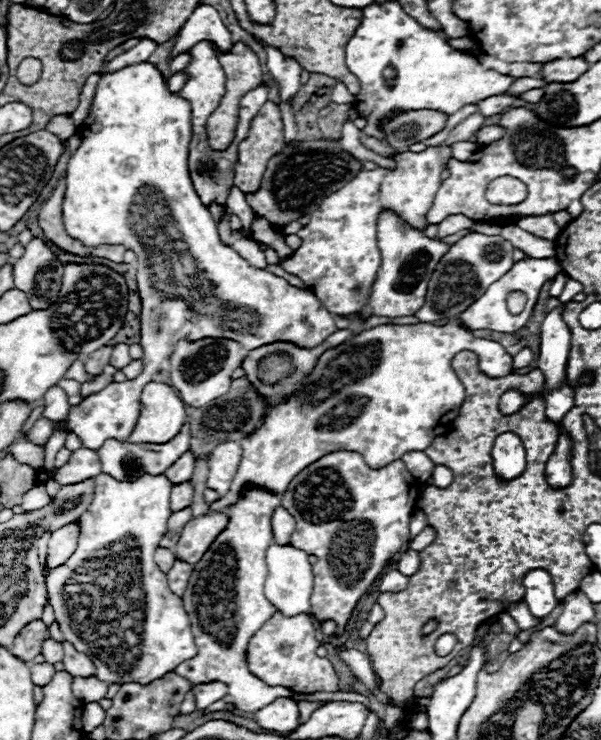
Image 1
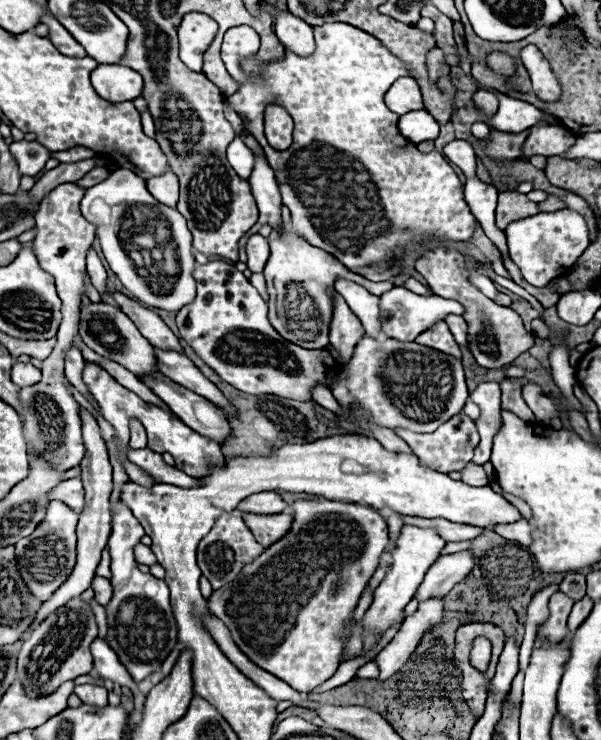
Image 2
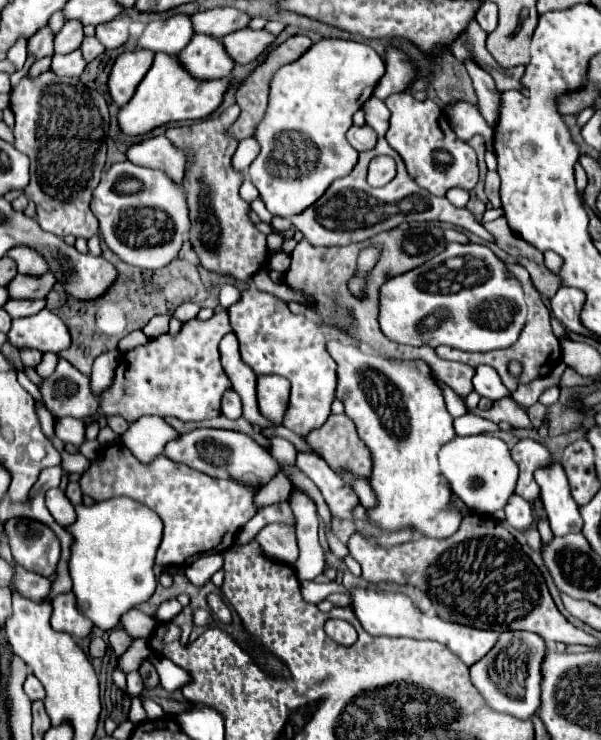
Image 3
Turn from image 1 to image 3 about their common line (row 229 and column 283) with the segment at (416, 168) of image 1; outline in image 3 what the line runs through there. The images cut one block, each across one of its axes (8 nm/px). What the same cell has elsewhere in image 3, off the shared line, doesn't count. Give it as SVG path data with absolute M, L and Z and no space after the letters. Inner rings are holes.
M246 288L242 298L228 308L232 330L240 342L242 360L256 374L278 374L290 380L292 394L282 424L298 436L320 428L330 412L336 388L336 362L326 352L326 334L318 322L292 314L284 300L256 288Z

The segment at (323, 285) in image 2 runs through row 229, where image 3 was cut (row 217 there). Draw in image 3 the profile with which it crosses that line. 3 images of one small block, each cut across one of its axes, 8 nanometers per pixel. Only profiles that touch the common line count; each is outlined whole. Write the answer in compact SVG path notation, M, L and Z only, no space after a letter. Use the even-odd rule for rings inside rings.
M326 38L272 76L268 108L254 130L260 154L248 168L272 216L300 214L336 178L352 172L358 152L348 144L346 132L354 112L372 96L384 70L384 60L368 44Z

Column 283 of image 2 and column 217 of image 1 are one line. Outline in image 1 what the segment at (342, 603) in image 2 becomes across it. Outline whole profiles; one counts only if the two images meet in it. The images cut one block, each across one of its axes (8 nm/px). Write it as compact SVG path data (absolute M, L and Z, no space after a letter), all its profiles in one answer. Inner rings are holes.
M252 488L252 490L244 492L244 496L238 504L226 508L224 512L230 516L230 522L228 522L226 530L220 532L220 536L214 540L214 544L206 550L202 560L194 566L188 588L182 596L184 608L190 616L192 634L194 634L198 654L194 658L186 660L186 664L180 664L174 672L178 672L180 676L186 676L186 680L190 680L192 684L204 684L204 682L210 682L210 680L224 682L230 688L230 694L228 694L230 702L242 712L256 712L256 708L262 708L276 698L290 698L292 696L292 690L282 688L282 686L268 686L266 682L256 678L248 670L248 662L246 662L246 648L248 648L250 638L276 612L276 608L264 596L264 582L266 582L266 576L268 576L266 550L268 550L268 546L274 538L270 518L272 518L274 508L280 506L280 498L282 496L274 496L266 490Z

